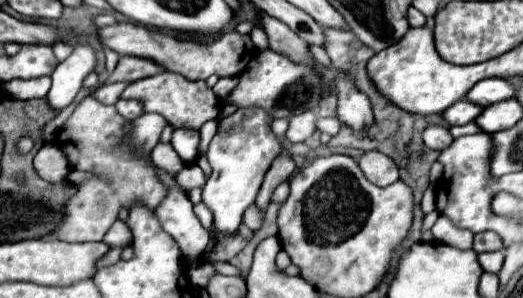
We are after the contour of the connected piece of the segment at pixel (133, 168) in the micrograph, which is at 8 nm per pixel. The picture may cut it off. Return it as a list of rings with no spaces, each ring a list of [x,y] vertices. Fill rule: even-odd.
[[[86,96],[78,102],[68,120],[60,126],[56,142],[66,156],[72,170],[90,172],[92,178],[80,182],[72,198],[68,198],[62,206],[62,222],[56,226],[54,234],[64,242],[90,242],[102,240],[110,226],[118,220],[118,212],[122,208],[130,210],[136,204],[146,208],[156,208],[164,198],[164,188],[156,180],[154,170],[144,164],[144,160],[136,160],[130,152],[118,146],[120,136],[128,130],[128,120],[124,120],[114,106],[102,104],[92,96]]]

